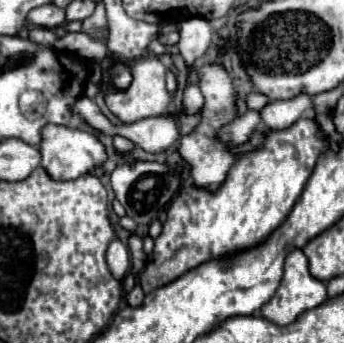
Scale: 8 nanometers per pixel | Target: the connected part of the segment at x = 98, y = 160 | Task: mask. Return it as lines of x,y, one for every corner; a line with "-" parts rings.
48,124
42,128
40,152
42,152
42,168
48,170
54,180
74,180
74,178
88,174
94,168
102,166
108,158
106,148
98,140
98,136
94,136
92,132
84,132
84,130
76,130
76,128
68,128
68,126
58,126
58,124

